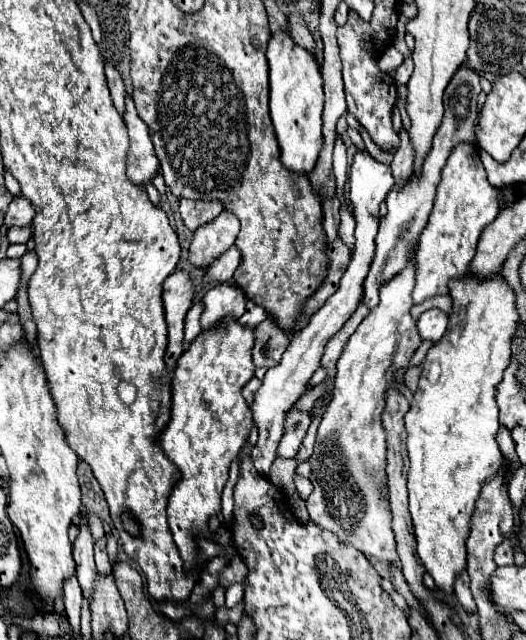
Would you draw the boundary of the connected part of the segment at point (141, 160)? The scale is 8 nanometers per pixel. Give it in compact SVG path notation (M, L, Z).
M126 97L126 113L124 121L130 135L130 151L128 151L128 179L138 187L150 183L160 171L160 159L156 157L154 143L150 139L148 125L138 117L134 109L134 101Z

